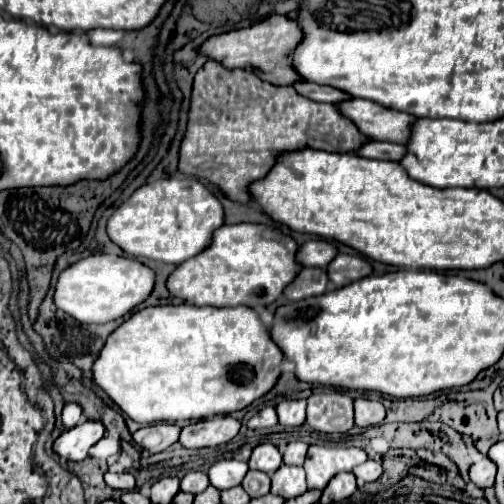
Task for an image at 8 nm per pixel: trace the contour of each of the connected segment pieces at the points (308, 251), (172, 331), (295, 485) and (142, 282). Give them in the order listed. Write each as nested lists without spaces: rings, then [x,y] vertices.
[[[314,239],[314,241],[308,241],[304,243],[300,249],[298,249],[298,261],[300,265],[312,265],[312,267],[324,267],[328,265],[328,261],[332,261],[332,257],[338,255],[338,249],[336,245],[332,245],[330,241],[324,241],[324,239]]]
[[[188,303],[146,307],[112,333],[94,363],[94,381],[122,411],[140,425],[208,419],[248,407],[280,379],[284,353],[270,339],[270,329],[248,307],[196,307]]]
[[[282,465],[272,475],[272,493],[280,495],[284,499],[298,497],[300,493],[306,493],[306,475],[302,467],[290,467]]]
[[[106,253],[90,255],[60,273],[56,281],[54,301],[62,311],[80,323],[108,323],[128,315],[134,307],[144,303],[154,291],[154,285],[156,273],[136,259]]]

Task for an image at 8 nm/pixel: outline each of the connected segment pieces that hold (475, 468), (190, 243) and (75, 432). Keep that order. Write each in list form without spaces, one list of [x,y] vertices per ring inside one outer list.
[[[482,457],[480,461],[476,461],[470,467],[470,479],[478,487],[482,487],[482,489],[494,485],[494,479],[496,479],[496,463],[492,463],[488,457]]]
[[[170,177],[140,187],[108,221],[110,239],[132,257],[164,263],[182,263],[212,243],[214,231],[224,225],[224,207],[196,177]]]
[[[84,421],[72,429],[66,429],[56,441],[54,451],[64,461],[82,461],[88,457],[88,449],[104,437],[102,421]]]

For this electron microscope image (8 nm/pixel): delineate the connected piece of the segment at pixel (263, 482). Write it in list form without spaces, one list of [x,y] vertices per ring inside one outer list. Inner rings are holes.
[[[248,471],[242,479],[242,487],[250,497],[262,497],[270,493],[270,477],[262,471]]]

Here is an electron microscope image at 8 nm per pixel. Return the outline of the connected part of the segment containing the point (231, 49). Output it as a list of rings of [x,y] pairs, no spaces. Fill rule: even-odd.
[[[272,15],[248,29],[238,29],[230,31],[224,35],[210,37],[202,45],[202,53],[208,55],[210,59],[220,61],[228,69],[236,67],[250,67],[256,71],[256,75],[272,85],[294,85],[304,81],[296,71],[290,67],[290,49],[296,49],[296,45],[302,41],[302,31],[298,27],[298,21],[286,17],[286,15]]]

